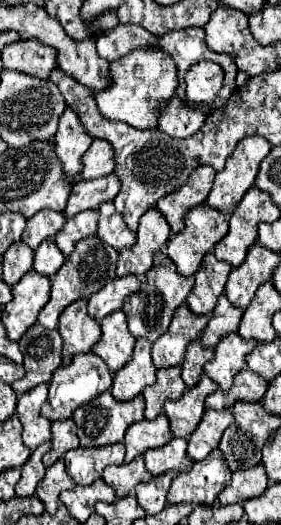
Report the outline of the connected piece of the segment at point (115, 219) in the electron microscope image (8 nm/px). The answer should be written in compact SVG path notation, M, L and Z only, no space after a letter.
M104 202L100 206L100 222L98 222L96 234L102 242L110 244L118 252L132 248L136 242L136 232L126 228L122 214L116 212L116 208L114 208L114 202Z

